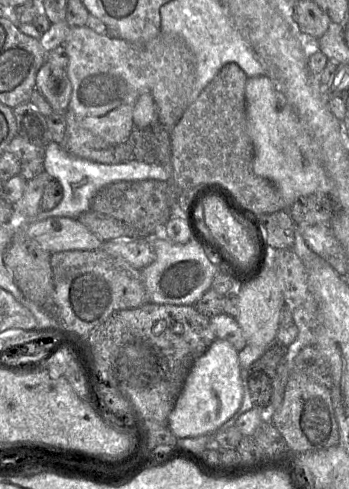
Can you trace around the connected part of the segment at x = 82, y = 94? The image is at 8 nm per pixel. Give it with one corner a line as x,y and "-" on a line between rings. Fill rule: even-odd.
82,27
70,28
64,43
68,65
66,68
72,93
69,107
77,121
94,135
109,145
118,145
127,140
131,134
133,109
137,98
142,93
150,93
158,107
158,122
167,128
173,128
182,117
187,98
195,81
196,59
185,40
175,33
161,32
158,36
143,44
130,43
107,33
98,34
92,29

